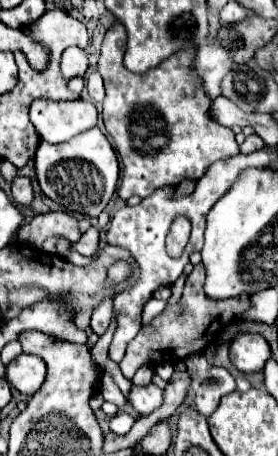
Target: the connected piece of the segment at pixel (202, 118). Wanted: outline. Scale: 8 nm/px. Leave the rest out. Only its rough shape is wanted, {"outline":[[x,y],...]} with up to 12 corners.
{"outline":[[105,33],[101,115],[117,195],[199,181],[239,153],[209,113],[197,47],[139,75]]}

